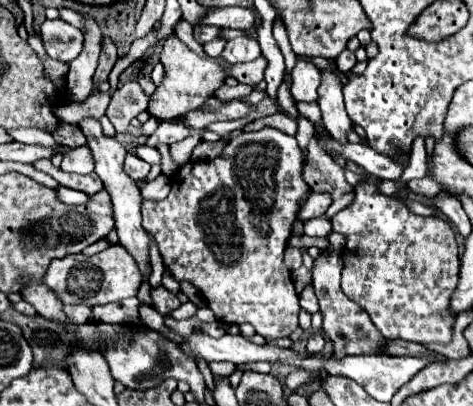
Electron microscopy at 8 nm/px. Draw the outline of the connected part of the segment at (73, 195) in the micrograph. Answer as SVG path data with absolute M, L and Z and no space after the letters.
M56 187L56 195L66 205L82 205L88 201L88 195L82 195L82 191L66 189L66 187Z

